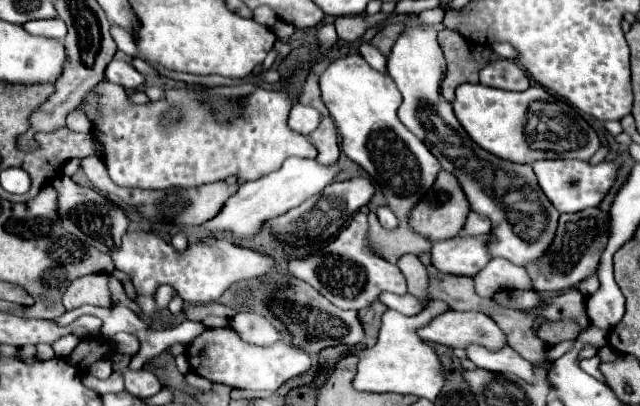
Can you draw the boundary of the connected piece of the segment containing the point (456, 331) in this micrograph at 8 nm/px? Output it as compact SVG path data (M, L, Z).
M445 311L437 315L427 327L419 329L419 337L445 347L481 345L485 349L503 349L507 345L505 333L487 315L475 311Z

